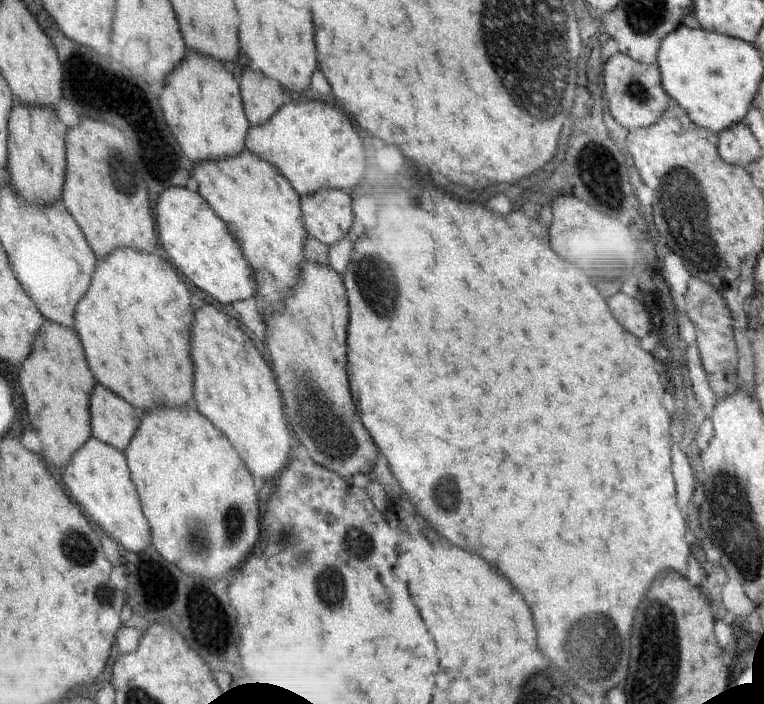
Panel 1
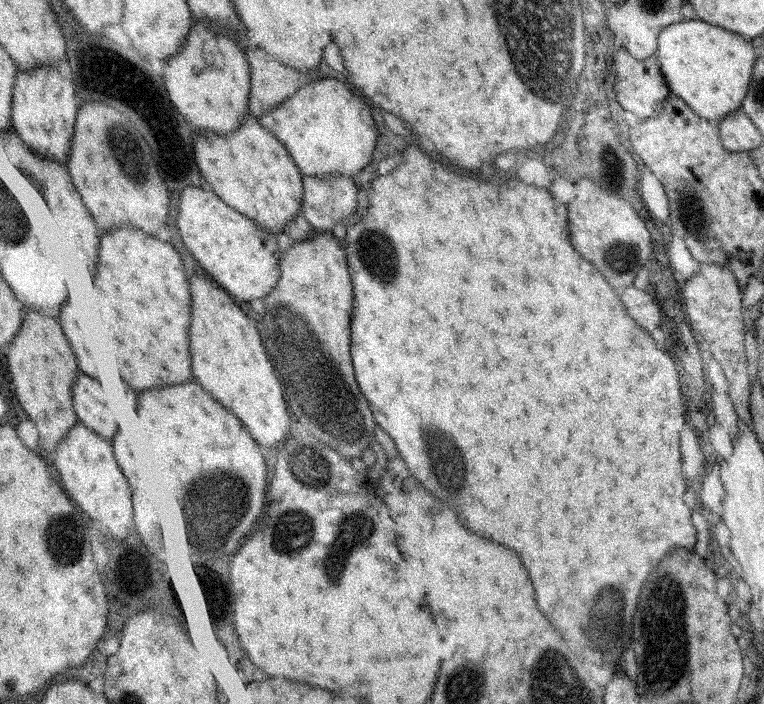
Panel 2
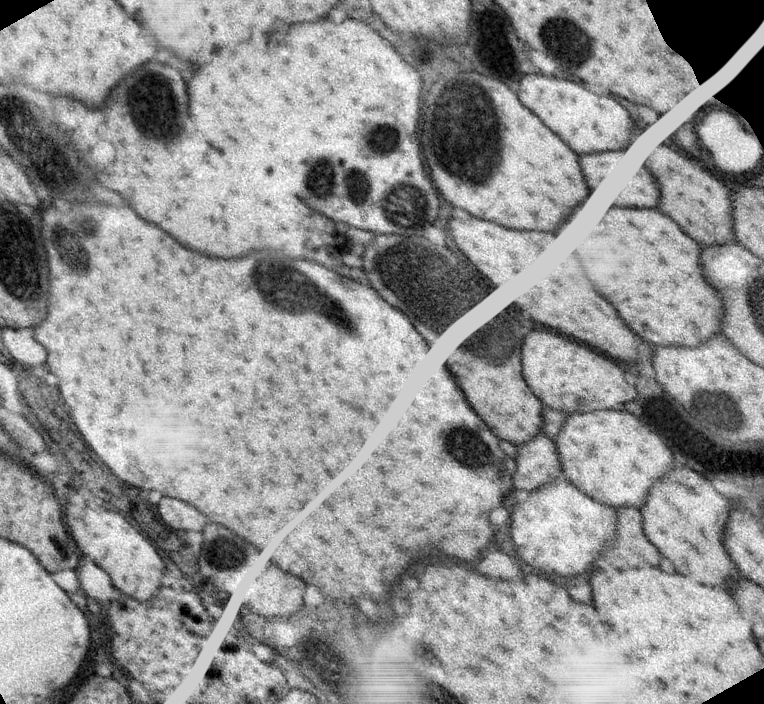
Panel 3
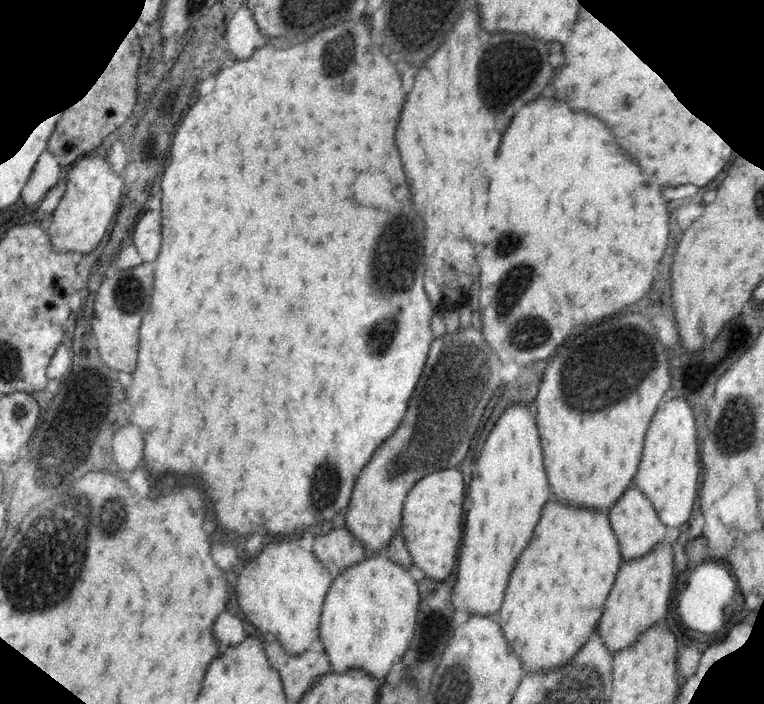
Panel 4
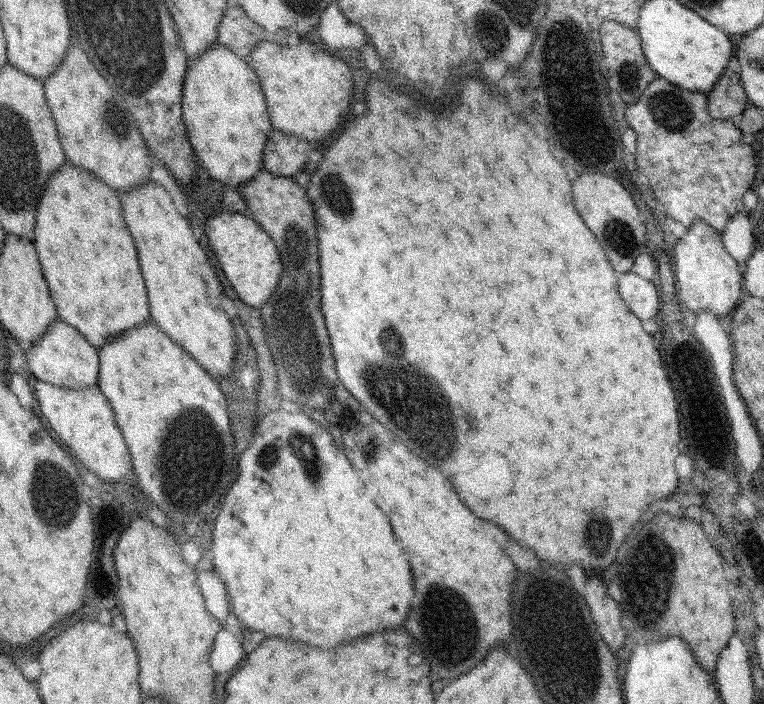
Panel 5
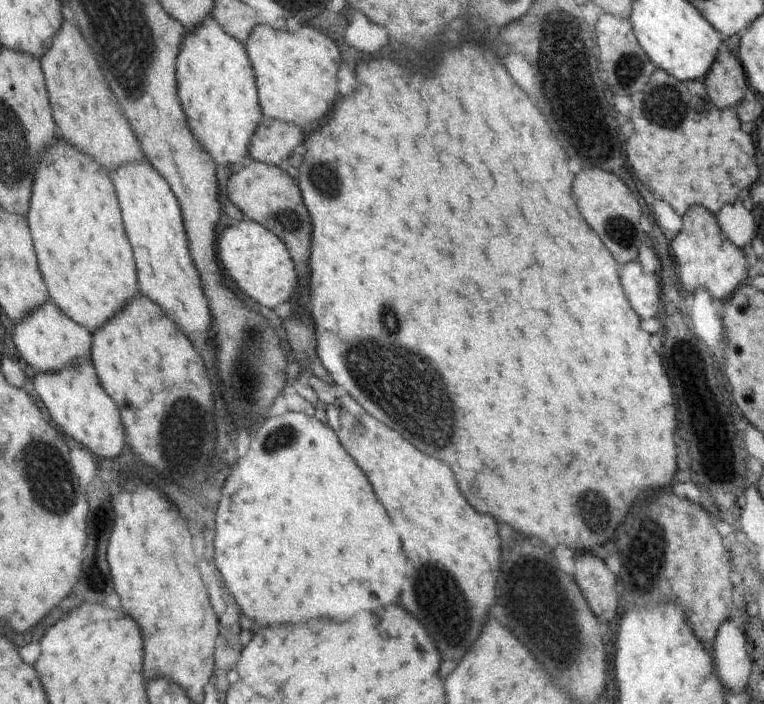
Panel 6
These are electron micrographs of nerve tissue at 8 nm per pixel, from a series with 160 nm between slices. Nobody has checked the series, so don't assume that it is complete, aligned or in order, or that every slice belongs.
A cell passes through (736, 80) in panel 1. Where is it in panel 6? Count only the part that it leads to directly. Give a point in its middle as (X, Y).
(677, 38)

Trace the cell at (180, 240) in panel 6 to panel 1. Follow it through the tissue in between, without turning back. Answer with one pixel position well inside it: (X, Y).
(237, 391)

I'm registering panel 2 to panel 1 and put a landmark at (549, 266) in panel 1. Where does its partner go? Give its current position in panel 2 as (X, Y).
(556, 262)

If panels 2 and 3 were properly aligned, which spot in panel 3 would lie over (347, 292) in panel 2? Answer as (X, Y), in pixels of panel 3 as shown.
(454, 385)

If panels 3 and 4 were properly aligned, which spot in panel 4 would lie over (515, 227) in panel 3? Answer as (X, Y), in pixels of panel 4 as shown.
(546, 434)

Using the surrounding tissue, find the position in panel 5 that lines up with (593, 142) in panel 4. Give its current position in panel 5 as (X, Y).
(344, 647)

